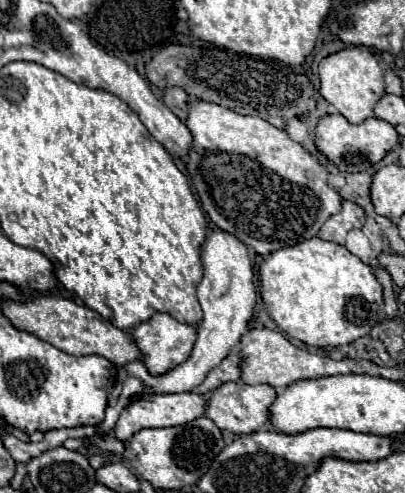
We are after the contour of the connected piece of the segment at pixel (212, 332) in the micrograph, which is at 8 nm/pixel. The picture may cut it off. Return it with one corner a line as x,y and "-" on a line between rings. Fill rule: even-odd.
211,231
201,245
203,261
203,281
197,285
197,297
203,309
203,321
197,327
197,341
185,363
177,365
165,375
151,377
145,367
137,361
119,369
119,373
133,373
145,381
145,389
151,393
185,393
203,383
207,373
217,367
239,343
241,335
247,331
247,323
255,307
255,287
253,287
253,265
245,243
237,241
231,233

